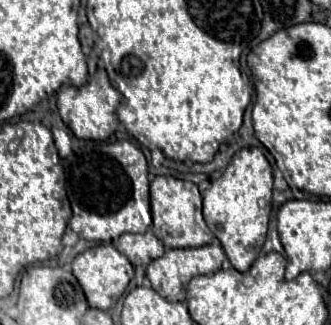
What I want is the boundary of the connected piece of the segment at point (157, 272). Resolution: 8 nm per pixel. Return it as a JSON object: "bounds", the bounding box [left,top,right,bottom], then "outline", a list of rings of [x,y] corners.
{"bounds":[146,244,226,302],"outline":[[[206,244],[206,246],[198,246],[198,248],[182,248],[182,250],[166,250],[164,256],[156,258],[154,262],[148,264],[146,268],[146,278],[150,280],[152,288],[166,300],[176,300],[176,302],[184,302],[186,298],[186,286],[194,276],[200,274],[214,274],[222,268],[226,254],[222,250],[222,246],[218,244]]]}

